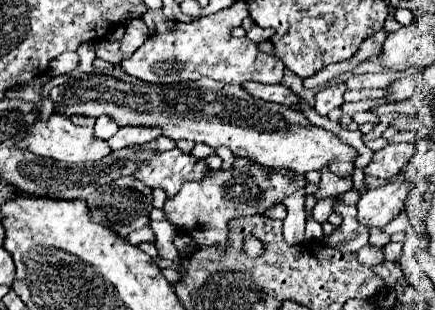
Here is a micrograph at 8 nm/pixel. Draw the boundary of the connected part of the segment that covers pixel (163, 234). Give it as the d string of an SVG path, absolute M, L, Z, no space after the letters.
M167 219L165 221L151 221L151 227L155 231L155 247L159 249L159 255L165 257L165 259L171 259L171 261L177 261L179 253L173 245L175 237L177 237L177 229L175 225L171 225Z

